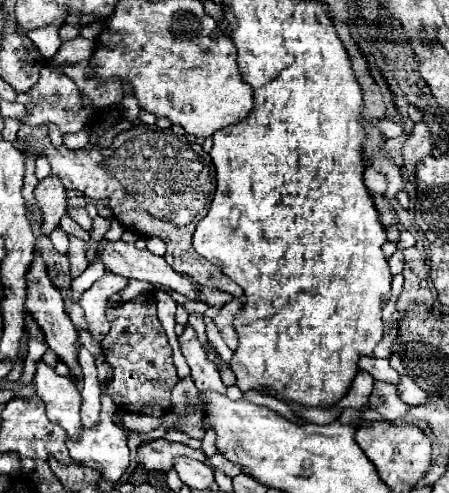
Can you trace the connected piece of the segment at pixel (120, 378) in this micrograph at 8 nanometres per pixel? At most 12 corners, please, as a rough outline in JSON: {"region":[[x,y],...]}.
{"region":[[139,296],[110,306],[106,394],[164,416],[180,378],[155,313]]}

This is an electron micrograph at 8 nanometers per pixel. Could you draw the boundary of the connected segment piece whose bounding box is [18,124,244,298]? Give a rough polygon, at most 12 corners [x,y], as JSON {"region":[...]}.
{"region":[[138,124],[106,148],[46,154],[66,190],[108,202],[196,284],[244,296],[192,248],[216,188],[194,136]]}

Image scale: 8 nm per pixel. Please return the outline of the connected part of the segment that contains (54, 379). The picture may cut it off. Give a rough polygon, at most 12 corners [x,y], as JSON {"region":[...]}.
{"region":[[38,362],[34,384],[48,420],[78,440],[82,396],[72,378]]}

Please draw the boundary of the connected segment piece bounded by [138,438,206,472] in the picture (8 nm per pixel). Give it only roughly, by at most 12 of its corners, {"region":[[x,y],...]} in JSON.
{"region":[[168,440],[144,442],[138,464],[168,472],[174,460],[188,456],[204,462],[198,448]]}

